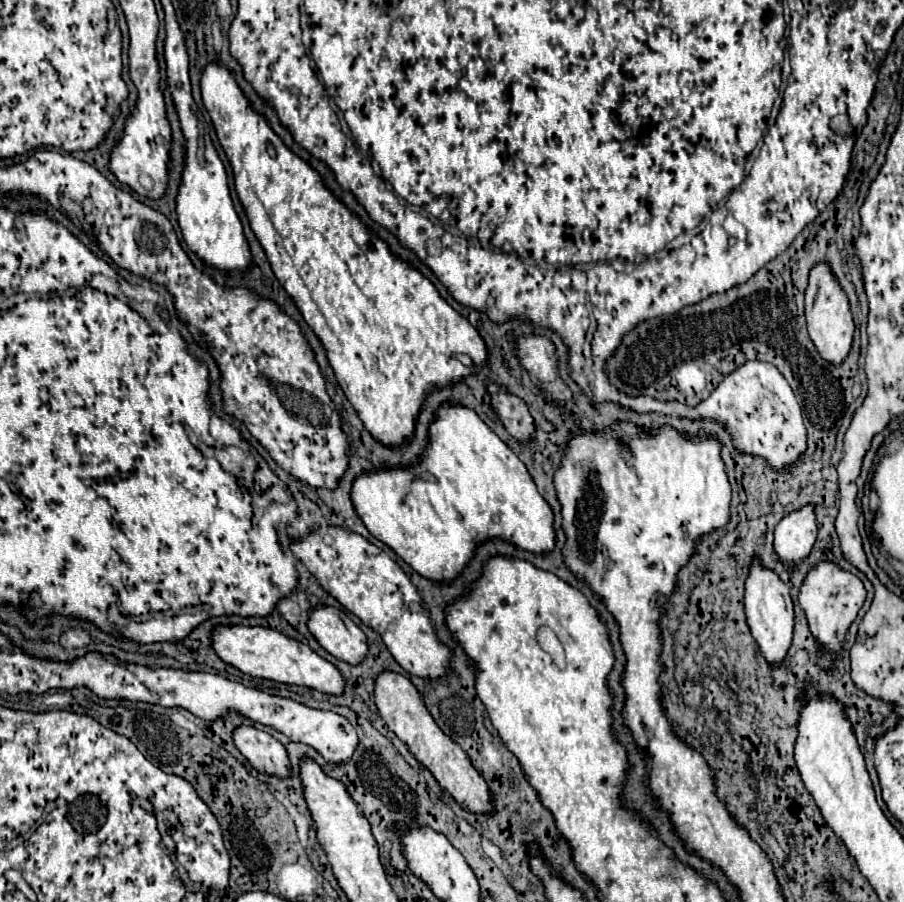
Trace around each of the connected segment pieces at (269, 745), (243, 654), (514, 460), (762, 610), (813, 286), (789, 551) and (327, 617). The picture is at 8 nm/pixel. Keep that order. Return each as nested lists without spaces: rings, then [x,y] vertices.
[[[240,726],[234,732],[234,744],[254,770],[278,778],[292,774],[288,752],[274,736],[252,726]]]
[[[220,626],[214,632],[214,650],[216,654],[230,666],[238,668],[240,672],[254,676],[254,678],[266,678],[280,684],[296,684],[296,686],[308,686],[312,690],[330,694],[330,696],[342,696],[346,688],[346,680],[340,674],[340,670],[330,664],[328,660],[320,658],[314,650],[310,650],[306,644],[296,642],[292,638],[286,638],[284,634],[270,630],[270,628],[246,628],[246,626]]]
[[[442,406],[438,410],[438,420],[430,426],[426,458],[410,470],[362,474],[352,486],[352,502],[374,538],[390,546],[420,576],[440,584],[454,582],[474,558],[476,548],[488,540],[502,540],[534,554],[550,554],[556,546],[552,508],[540,496],[526,466],[468,408]]]
[[[754,562],[750,566],[750,576],[746,580],[744,602],[746,602],[748,626],[750,626],[750,632],[756,640],[762,656],[766,658],[766,662],[772,668],[778,668],[780,664],[784,664],[788,650],[792,646],[794,610],[792,610],[792,598],[790,598],[788,586],[784,582],[780,582],[780,578],[772,570],[766,570],[758,562]]]
[[[818,264],[810,272],[810,282],[806,288],[806,320],[808,320],[808,334],[814,342],[818,354],[834,366],[840,366],[852,346],[854,336],[854,320],[850,314],[848,298],[840,284],[834,280],[830,268],[826,264]]]
[[[804,506],[780,520],[774,532],[774,552],[788,574],[794,574],[806,560],[816,542],[816,532],[812,506]]]
[[[318,606],[310,610],[310,632],[334,658],[358,666],[368,654],[366,634],[338,608]]]

